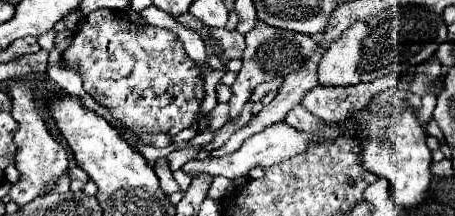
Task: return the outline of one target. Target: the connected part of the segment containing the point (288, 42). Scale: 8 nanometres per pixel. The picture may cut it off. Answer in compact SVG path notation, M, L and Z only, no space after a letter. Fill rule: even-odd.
M258 20L254 24L254 28L246 34L246 50L242 54L242 70L238 72L238 78L232 84L232 98L228 100L228 104L230 104L230 120L236 122L240 118L240 112L242 112L244 104L250 98L250 92L258 84L274 80L276 76L288 76L290 72L302 68L302 64L308 58L312 46L314 46L314 42L310 38L306 38L304 34L290 32L290 30L280 30L280 28L268 26L266 22Z

